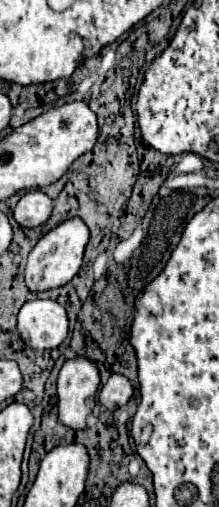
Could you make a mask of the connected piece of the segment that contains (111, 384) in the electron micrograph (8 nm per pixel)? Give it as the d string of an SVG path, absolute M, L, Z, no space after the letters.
M112 375L104 383L104 387L100 389L100 395L98 395L100 403L110 411L124 407L130 401L130 397L132 397L132 385L124 375Z

